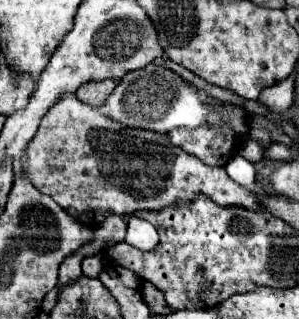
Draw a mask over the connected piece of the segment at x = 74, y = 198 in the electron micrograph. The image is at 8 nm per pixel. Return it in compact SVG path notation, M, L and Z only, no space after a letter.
M73 94L61 96L55 108L43 116L35 138L27 146L27 156L31 184L89 228L97 228L109 214L125 216L137 210L161 210L177 200L191 202L197 192L203 192L219 206L263 210L255 200L255 192L235 184L225 168L203 164L173 146L165 134L113 122L99 108L75 100Z

